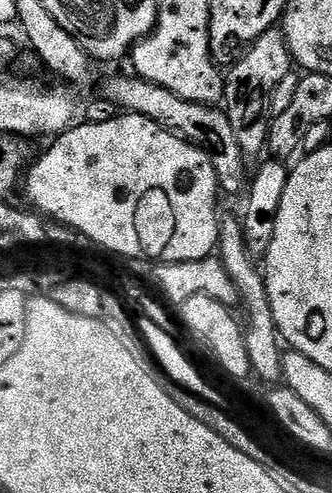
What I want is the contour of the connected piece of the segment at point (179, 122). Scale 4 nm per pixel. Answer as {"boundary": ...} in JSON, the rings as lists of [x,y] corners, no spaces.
{"boundary":[[[131,76],[132,78],[112,78],[108,82],[106,97],[121,111],[130,114],[141,114],[150,120],[154,120],[166,130],[181,138],[188,139],[193,146],[198,146],[206,151],[216,169],[216,178],[220,181],[220,189],[226,195],[243,195],[246,183],[249,181],[249,171],[244,171],[246,159],[238,148],[238,140],[234,136],[234,128],[230,128],[230,120],[223,109],[216,106],[203,106],[194,104],[190,100],[182,100],[182,96],[174,96],[166,88],[162,88],[153,82],[147,82],[145,78]]]}

